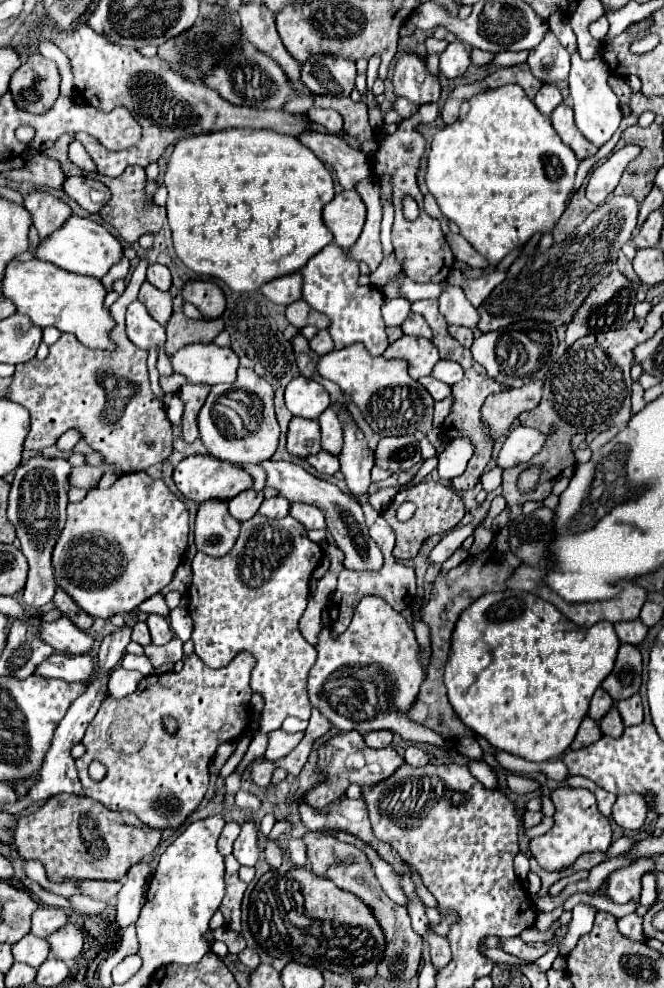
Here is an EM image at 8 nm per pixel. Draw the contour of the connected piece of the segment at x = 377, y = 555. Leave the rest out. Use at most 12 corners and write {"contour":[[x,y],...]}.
{"contour":[[291,461],[259,463],[265,485],[291,503],[323,511],[347,569],[383,555],[361,505]]}

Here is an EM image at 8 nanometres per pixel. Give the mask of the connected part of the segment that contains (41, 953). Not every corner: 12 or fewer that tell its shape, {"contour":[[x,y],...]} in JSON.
{"contour":[[29,933],[13,945],[19,963],[39,967],[49,957],[47,939]]}

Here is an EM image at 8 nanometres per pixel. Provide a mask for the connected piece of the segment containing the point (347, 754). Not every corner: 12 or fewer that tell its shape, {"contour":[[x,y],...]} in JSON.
{"contour":[[359,731],[317,749],[325,779],[305,801],[323,809],[349,785],[371,787],[405,761],[393,747],[369,749]]}

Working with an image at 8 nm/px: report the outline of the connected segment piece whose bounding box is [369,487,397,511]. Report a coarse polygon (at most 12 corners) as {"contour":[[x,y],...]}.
{"contour":[[397,487],[381,489],[369,497],[373,509],[383,511]]}

